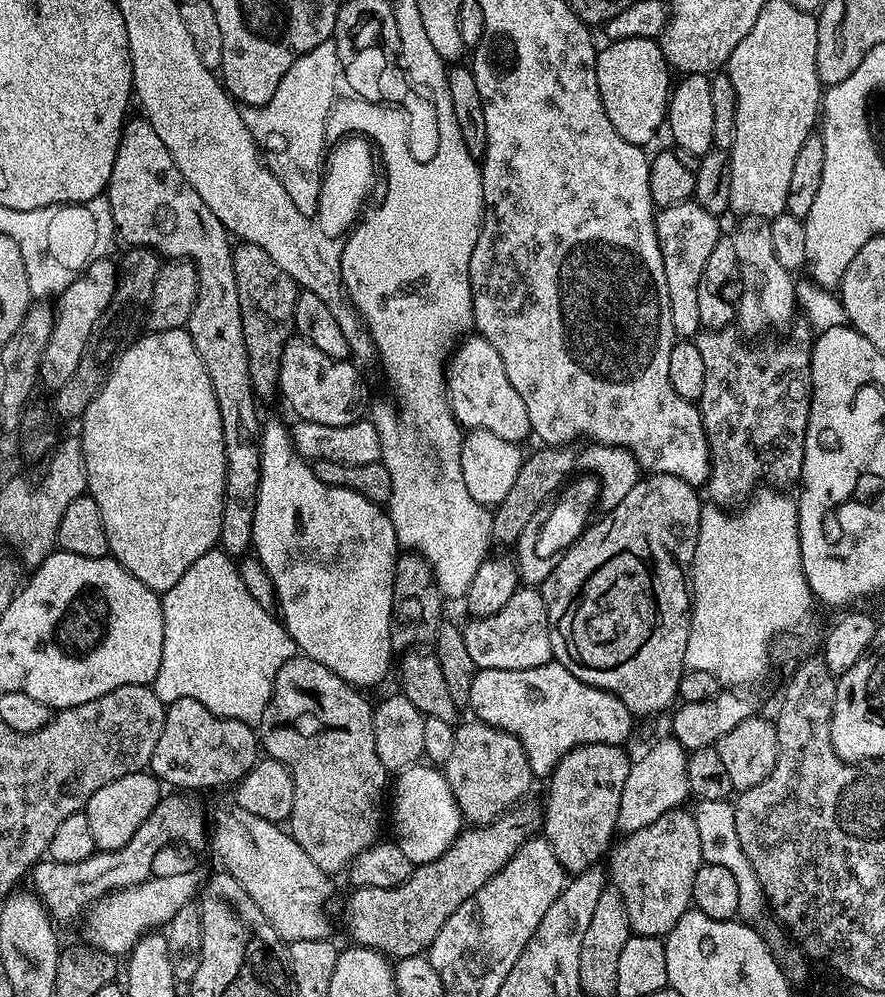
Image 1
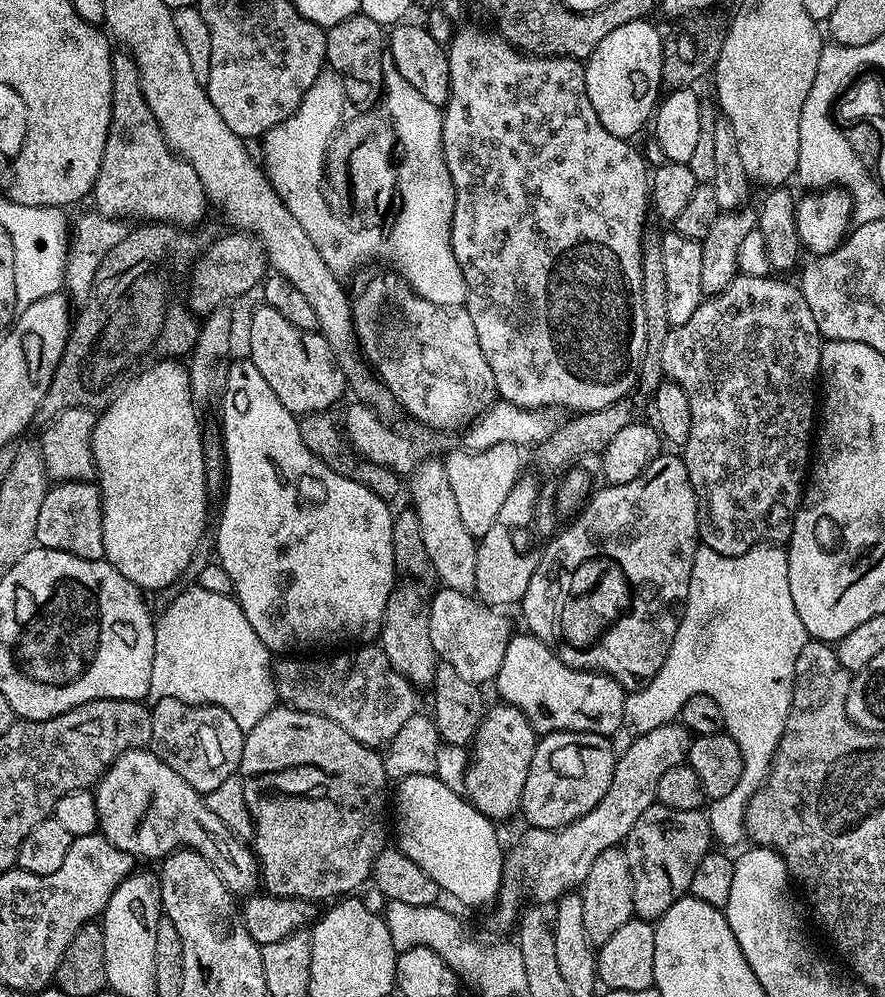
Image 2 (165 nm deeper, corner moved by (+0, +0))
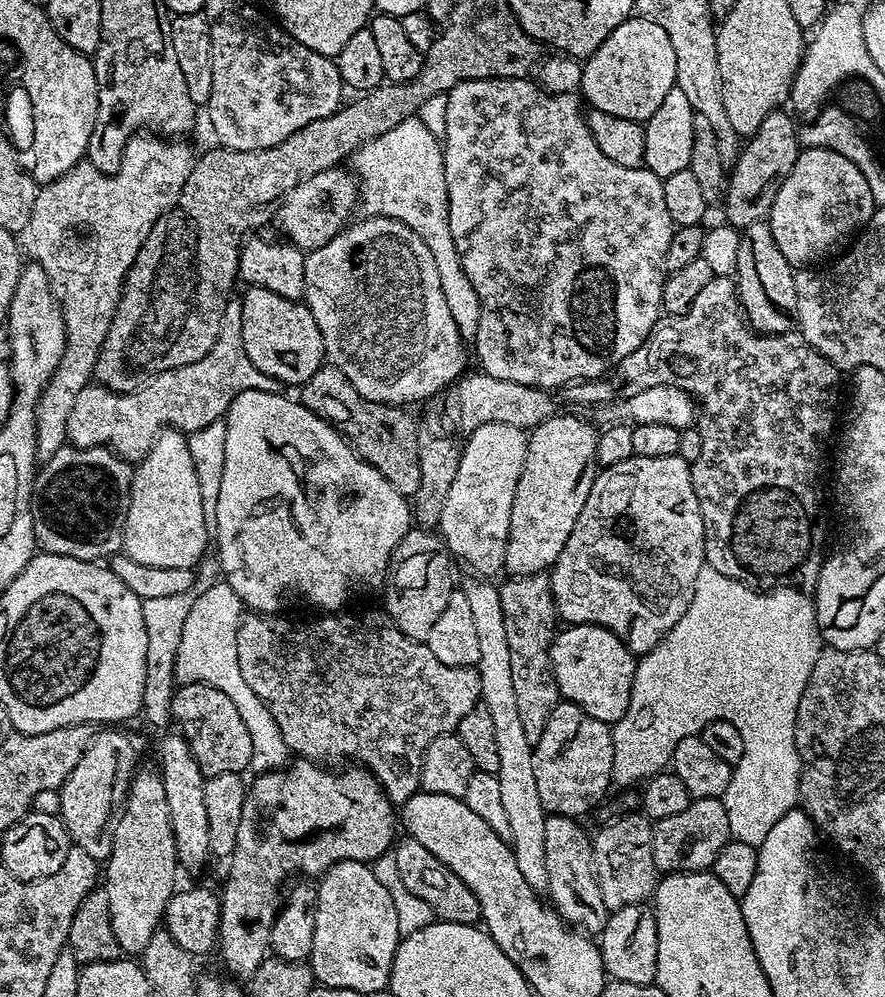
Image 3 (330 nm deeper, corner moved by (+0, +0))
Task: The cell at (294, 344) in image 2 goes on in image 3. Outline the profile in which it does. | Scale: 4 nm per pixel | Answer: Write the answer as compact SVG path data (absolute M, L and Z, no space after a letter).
M249 287L247 291L242 296L242 342L250 362L254 362L262 374L279 380L281 385L306 383L326 360L322 330L318 330L318 322L314 322L314 314L307 303L287 300L265 288Z

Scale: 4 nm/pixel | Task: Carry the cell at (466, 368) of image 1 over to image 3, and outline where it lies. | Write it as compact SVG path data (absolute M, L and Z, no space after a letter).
M375 214L364 219L368 220L354 225L352 229L349 227L347 230L341 231L339 236L326 242L326 246L315 248L313 252L305 255L304 300L314 314L314 322L318 322L318 330L322 330L325 357L338 370L342 370L342 374L346 374L346 378L350 378L350 382L354 386L354 390L358 390L358 394L376 400L379 404L412 406L408 404L414 403L415 400L424 400L427 396L442 391L444 387L447 389L449 386L455 385L456 381L465 375L464 348L466 348L466 341L460 337L460 331L454 322L454 314L446 302L446 294L442 294L442 282L438 278L438 266L434 262L434 254L430 245L422 242L420 235L400 220Z

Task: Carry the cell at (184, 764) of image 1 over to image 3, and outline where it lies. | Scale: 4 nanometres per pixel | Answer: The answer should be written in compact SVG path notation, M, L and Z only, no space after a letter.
M180 684L172 696L171 723L177 724L179 735L183 736L194 756L194 762L204 771L205 777L243 773L244 767L254 760L250 730L238 714L238 706L209 684Z

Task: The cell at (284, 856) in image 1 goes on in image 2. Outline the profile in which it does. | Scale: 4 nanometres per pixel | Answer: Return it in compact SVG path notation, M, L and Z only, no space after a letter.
M134 748L122 753L95 785L103 836L123 852L157 861L181 848L191 848L201 852L220 871L233 893L255 893L262 884L262 865L257 853L251 847L248 849L241 837L226 831L207 799L174 771L163 755L148 751L152 750Z

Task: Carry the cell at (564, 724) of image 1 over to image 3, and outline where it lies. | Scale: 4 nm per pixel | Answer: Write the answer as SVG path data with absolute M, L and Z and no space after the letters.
M597 624L565 627L557 631L552 647L548 649L548 657L560 695L567 703L578 705L586 710L586 714L610 726L620 720L622 714L626 714L637 661L627 646L610 630L599 628Z

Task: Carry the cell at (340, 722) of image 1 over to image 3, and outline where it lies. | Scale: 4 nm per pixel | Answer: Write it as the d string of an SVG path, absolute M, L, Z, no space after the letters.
M300 758L295 762L297 764L281 780L272 772L264 772L253 784L251 781L251 806L245 807L244 820L238 826L238 842L230 857L232 865L228 868L228 885L222 891L216 948L220 950L221 958L233 973L230 974L244 980L251 979L261 962L267 959L271 947L270 934L282 904L280 887L287 882L291 872L304 871L308 876L320 878L328 869L335 864L341 864L343 860L356 860L359 864L375 862L381 856L389 855L397 839L397 809L375 776L360 766L356 766L353 772L348 772L345 776L331 776L319 768L319 763L307 758Z

